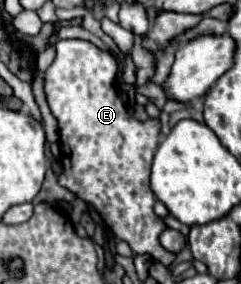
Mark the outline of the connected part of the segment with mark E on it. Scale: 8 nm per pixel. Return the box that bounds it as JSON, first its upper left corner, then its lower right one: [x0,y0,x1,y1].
[44,39,176,265]

